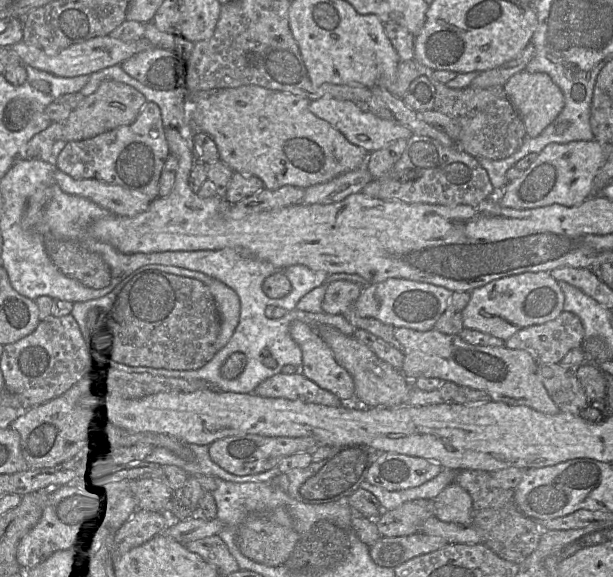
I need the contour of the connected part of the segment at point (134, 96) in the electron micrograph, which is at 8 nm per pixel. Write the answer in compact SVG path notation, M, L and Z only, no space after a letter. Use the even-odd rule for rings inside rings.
M114 80L103 81L93 94L85 97L72 110L63 123L63 140L66 142L86 140L120 126L131 125L146 102L146 98L132 86Z

